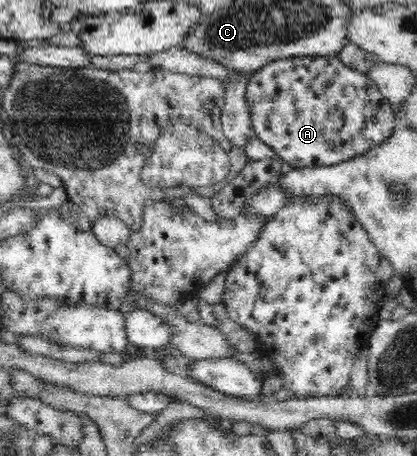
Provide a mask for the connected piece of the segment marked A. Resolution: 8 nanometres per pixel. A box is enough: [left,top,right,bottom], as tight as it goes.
[246,56,396,168]

